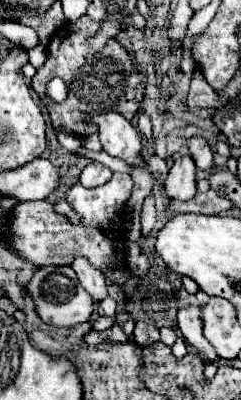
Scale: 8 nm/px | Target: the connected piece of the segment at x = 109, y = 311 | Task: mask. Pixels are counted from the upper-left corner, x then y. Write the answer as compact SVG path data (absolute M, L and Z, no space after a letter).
M105 297L105 299L99 303L97 311L99 311L99 315L103 315L103 317L115 317L117 301L115 301L115 299L111 299L111 297Z

